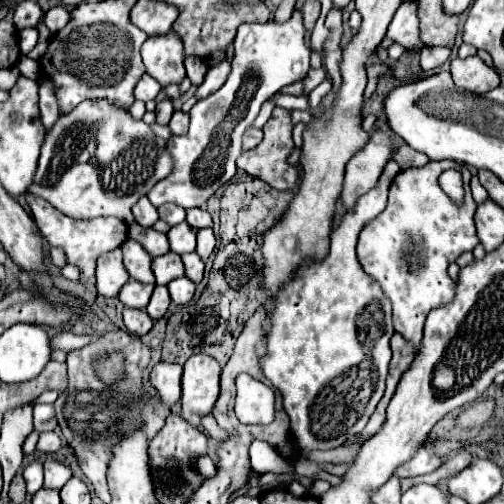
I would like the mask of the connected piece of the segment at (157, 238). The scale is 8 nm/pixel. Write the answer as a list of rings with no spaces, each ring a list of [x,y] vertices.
[[[132,223],[132,225],[128,227],[128,237],[134,239],[136,243],[140,243],[140,245],[150,253],[150,257],[160,257],[160,255],[164,255],[164,253],[170,251],[168,237],[166,237],[164,233],[154,231],[152,227],[144,229],[144,227],[140,227],[138,223]]]

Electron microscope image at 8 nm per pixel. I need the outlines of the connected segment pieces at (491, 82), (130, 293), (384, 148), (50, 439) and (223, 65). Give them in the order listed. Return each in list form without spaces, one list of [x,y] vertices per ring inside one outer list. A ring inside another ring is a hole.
[[[478,55],[466,57],[466,59],[454,59],[452,61],[452,79],[458,89],[482,95],[500,85],[498,73],[488,67]]]
[[[130,279],[118,293],[118,299],[126,305],[126,307],[132,307],[132,309],[146,309],[148,301],[150,301],[150,295],[152,295],[152,289],[154,285],[144,285],[144,283],[138,283],[134,279]]]
[[[374,131],[370,135],[368,145],[348,161],[342,195],[340,195],[346,211],[354,209],[358,197],[368,193],[376,185],[384,165],[392,157],[392,151],[394,151],[392,141],[384,133]]]
[[[42,433],[38,441],[38,451],[56,453],[60,449],[60,437],[56,433]]]
[[[224,59],[224,61],[220,61],[218,65],[212,65],[212,67],[208,69],[206,77],[204,77],[204,83],[196,89],[194,97],[196,97],[196,99],[206,99],[208,95],[216,93],[216,91],[224,85],[228,73],[230,73],[230,59]]]

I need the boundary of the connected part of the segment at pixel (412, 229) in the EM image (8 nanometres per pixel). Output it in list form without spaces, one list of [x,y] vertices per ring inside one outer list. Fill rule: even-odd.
[[[428,161],[424,167],[410,167],[394,177],[386,209],[360,233],[358,261],[392,301],[394,331],[412,341],[416,353],[422,343],[426,315],[436,307],[448,305],[456,295],[456,285],[448,277],[448,265],[478,245],[474,211],[470,171],[456,161]],[[450,167],[458,169],[464,179],[466,195],[460,207],[438,185],[440,173]]]

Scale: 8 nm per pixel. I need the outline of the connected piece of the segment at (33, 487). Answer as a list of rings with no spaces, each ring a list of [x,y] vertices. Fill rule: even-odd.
[[[32,461],[32,463],[26,465],[24,481],[28,485],[28,493],[30,495],[34,495],[42,487],[42,463],[40,461]]]

